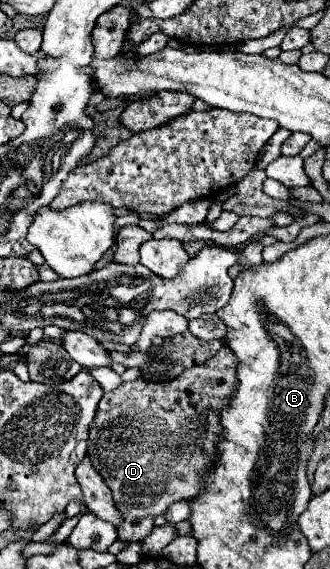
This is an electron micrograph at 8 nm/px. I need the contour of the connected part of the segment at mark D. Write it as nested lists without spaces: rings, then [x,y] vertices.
[[[224,346],[214,358],[206,360],[204,364],[200,366],[194,366],[194,368],[188,368],[184,370],[176,380],[172,382],[166,382],[166,384],[160,384],[160,382],[144,382],[142,378],[134,380],[134,382],[126,382],[126,384],[120,384],[116,390],[112,392],[106,392],[98,404],[98,412],[96,412],[96,418],[92,420],[92,426],[90,426],[90,436],[88,436],[88,458],[92,462],[92,466],[102,474],[104,482],[108,484],[108,488],[112,490],[114,494],[114,502],[116,502],[116,508],[122,512],[122,518],[124,522],[118,526],[118,538],[120,540],[128,540],[128,542],[142,542],[154,528],[154,518],[156,516],[162,516],[166,512],[166,508],[172,504],[172,502],[178,502],[178,500],[188,500],[192,496],[196,496],[202,488],[202,480],[204,480],[204,470],[208,470],[208,466],[212,466],[214,462],[214,456],[216,456],[216,444],[220,440],[220,432],[222,432],[222,426],[220,426],[220,416],[218,416],[218,410],[228,404],[228,398],[232,396],[234,392],[234,386],[236,386],[236,358],[232,354],[232,350],[228,346]]]

